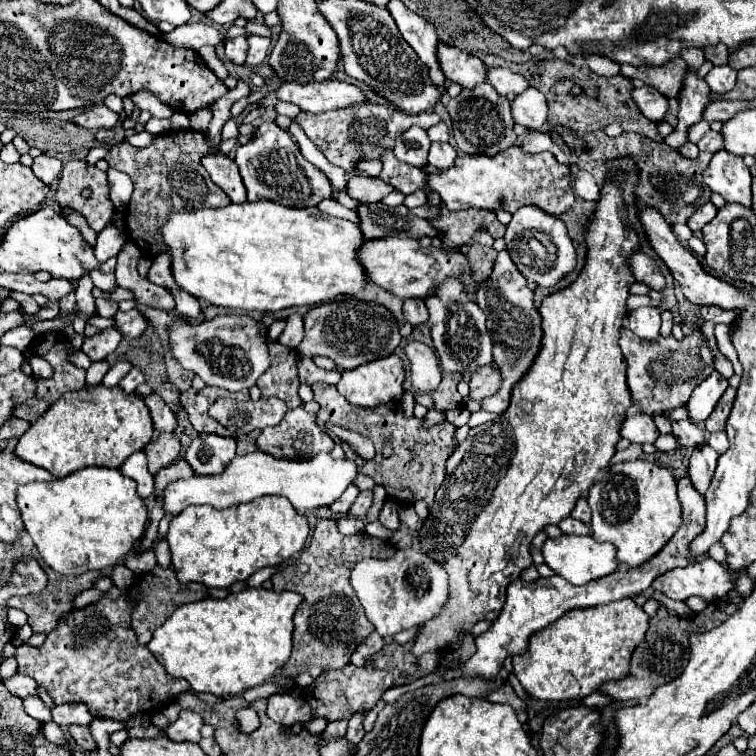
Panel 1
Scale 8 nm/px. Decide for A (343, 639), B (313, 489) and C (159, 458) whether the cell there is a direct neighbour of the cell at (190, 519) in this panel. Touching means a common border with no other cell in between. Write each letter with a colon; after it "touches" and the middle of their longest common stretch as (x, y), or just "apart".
A: touches (293, 558)
B: touches (242, 503)
C: apart

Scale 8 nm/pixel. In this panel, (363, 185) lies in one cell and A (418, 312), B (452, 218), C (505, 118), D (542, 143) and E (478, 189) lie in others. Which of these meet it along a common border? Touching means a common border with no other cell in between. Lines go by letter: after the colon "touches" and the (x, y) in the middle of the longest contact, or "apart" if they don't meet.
A: apart
B: apart
C: apart
D: apart
E: apart

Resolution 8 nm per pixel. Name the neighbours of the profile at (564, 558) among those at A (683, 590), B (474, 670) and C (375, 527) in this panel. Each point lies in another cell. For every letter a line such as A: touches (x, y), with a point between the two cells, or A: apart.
A: apart
B: touches (586, 583)
C: apart

